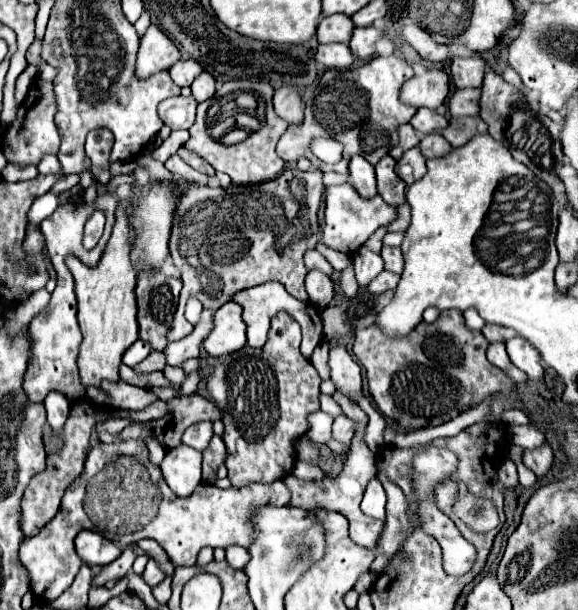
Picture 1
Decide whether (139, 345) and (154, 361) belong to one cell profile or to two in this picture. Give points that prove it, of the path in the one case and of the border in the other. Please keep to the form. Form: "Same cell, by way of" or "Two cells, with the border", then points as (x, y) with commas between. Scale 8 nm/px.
Two cells, with the border (133, 367), (136, 367), (138, 364), (140, 364), (140, 362), (142, 362), (142, 360), (145, 360), (153, 352), (153, 350)

